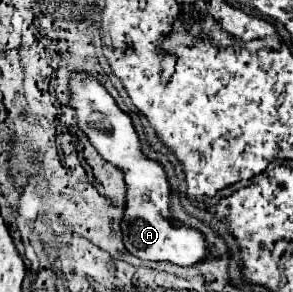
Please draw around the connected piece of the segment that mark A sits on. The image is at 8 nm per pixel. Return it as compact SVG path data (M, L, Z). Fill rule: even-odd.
M72 74L70 78L72 106L78 110L78 126L88 140L100 152L100 156L124 170L126 180L126 214L122 220L126 250L142 260L174 262L178 266L192 266L210 256L210 246L198 228L184 226L170 212L170 184L164 166L150 160L142 152L140 136L132 124L132 118L118 108L114 98L104 90L100 82L84 74Z

